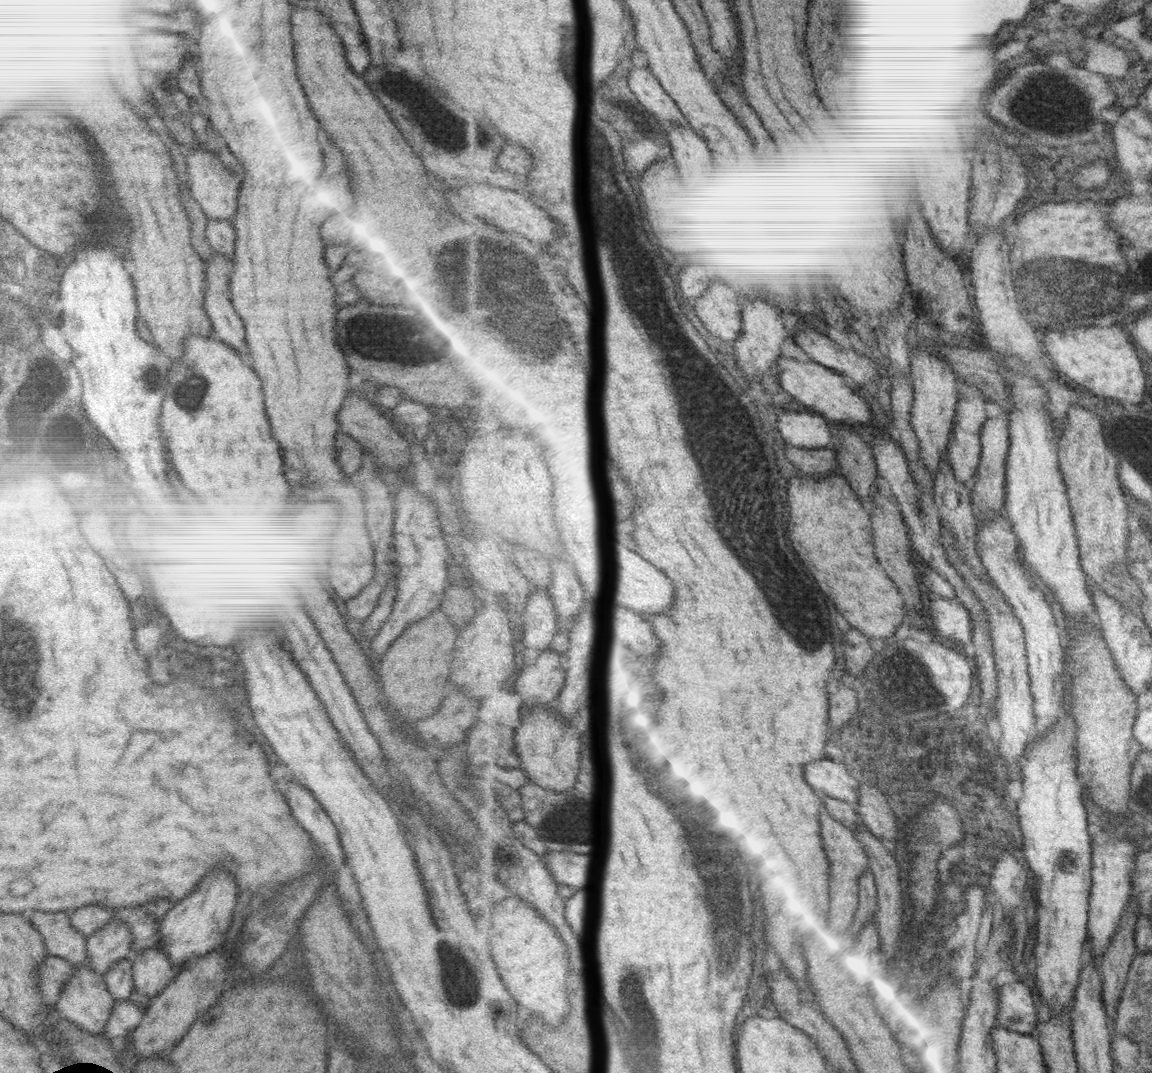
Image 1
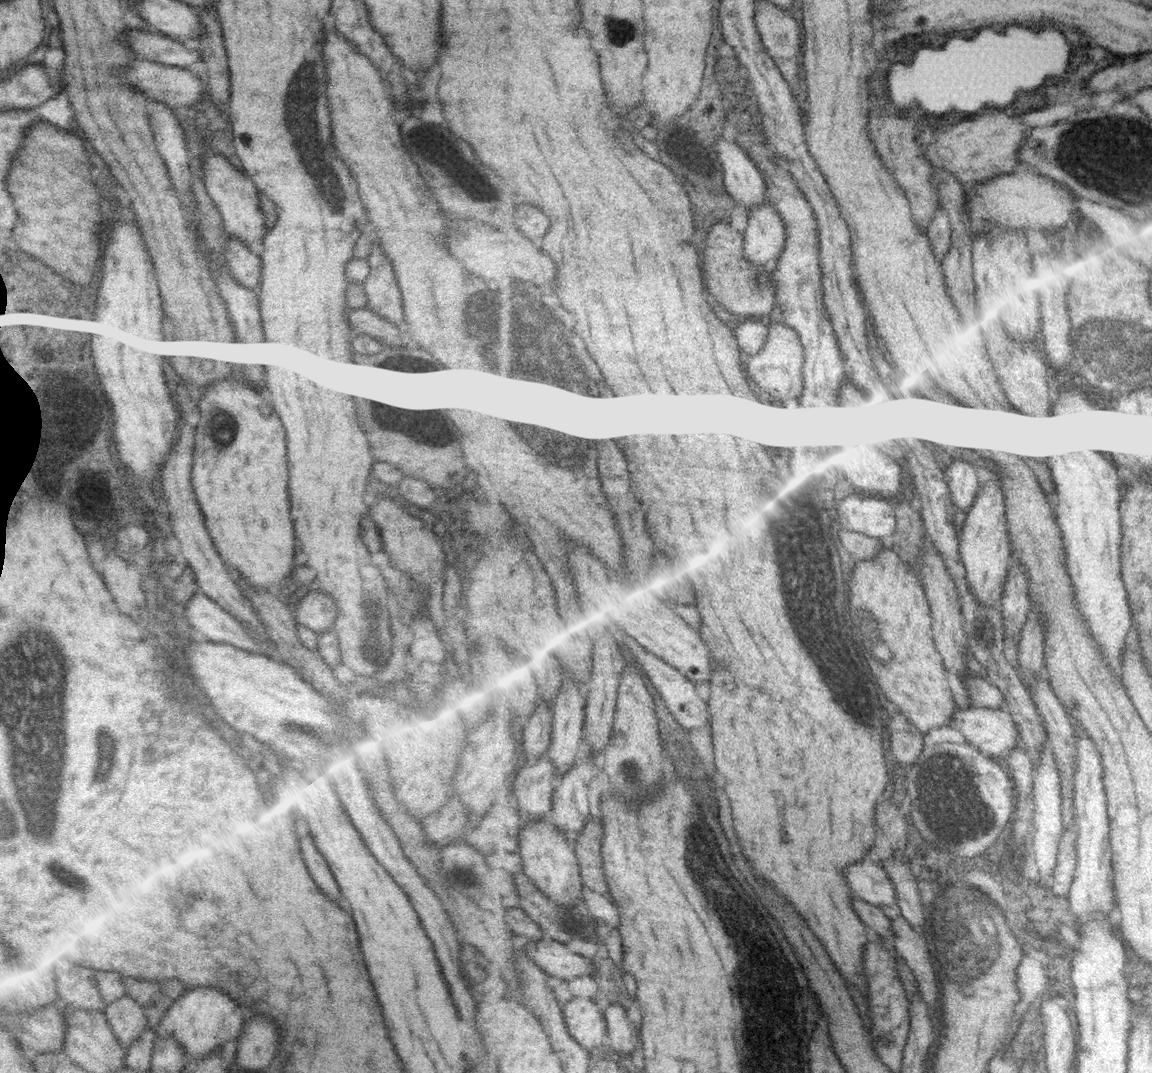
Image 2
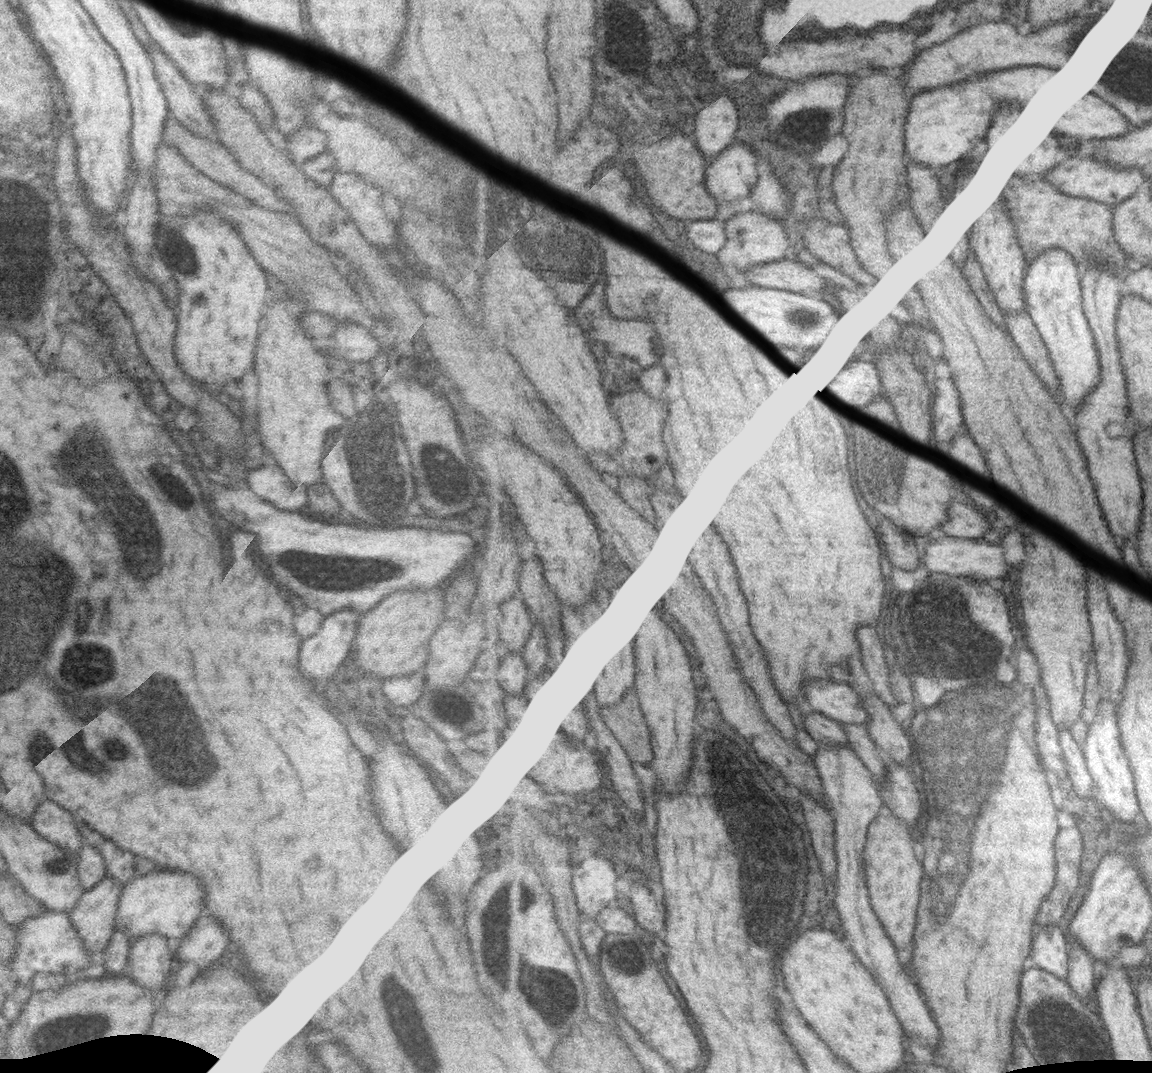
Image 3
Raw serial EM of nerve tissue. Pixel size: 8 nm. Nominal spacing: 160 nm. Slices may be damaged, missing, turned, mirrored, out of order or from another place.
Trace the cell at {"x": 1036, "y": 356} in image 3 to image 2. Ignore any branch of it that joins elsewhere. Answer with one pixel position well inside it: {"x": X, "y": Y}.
{"x": 1022, "y": 372}

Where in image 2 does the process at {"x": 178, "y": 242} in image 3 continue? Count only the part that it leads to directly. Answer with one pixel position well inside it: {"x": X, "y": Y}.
{"x": 239, "y": 460}

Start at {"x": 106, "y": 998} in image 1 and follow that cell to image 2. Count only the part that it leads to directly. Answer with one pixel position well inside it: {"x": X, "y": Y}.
{"x": 88, "y": 1042}

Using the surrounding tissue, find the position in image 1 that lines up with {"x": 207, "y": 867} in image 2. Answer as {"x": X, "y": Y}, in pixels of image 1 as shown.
{"x": 185, "y": 803}

